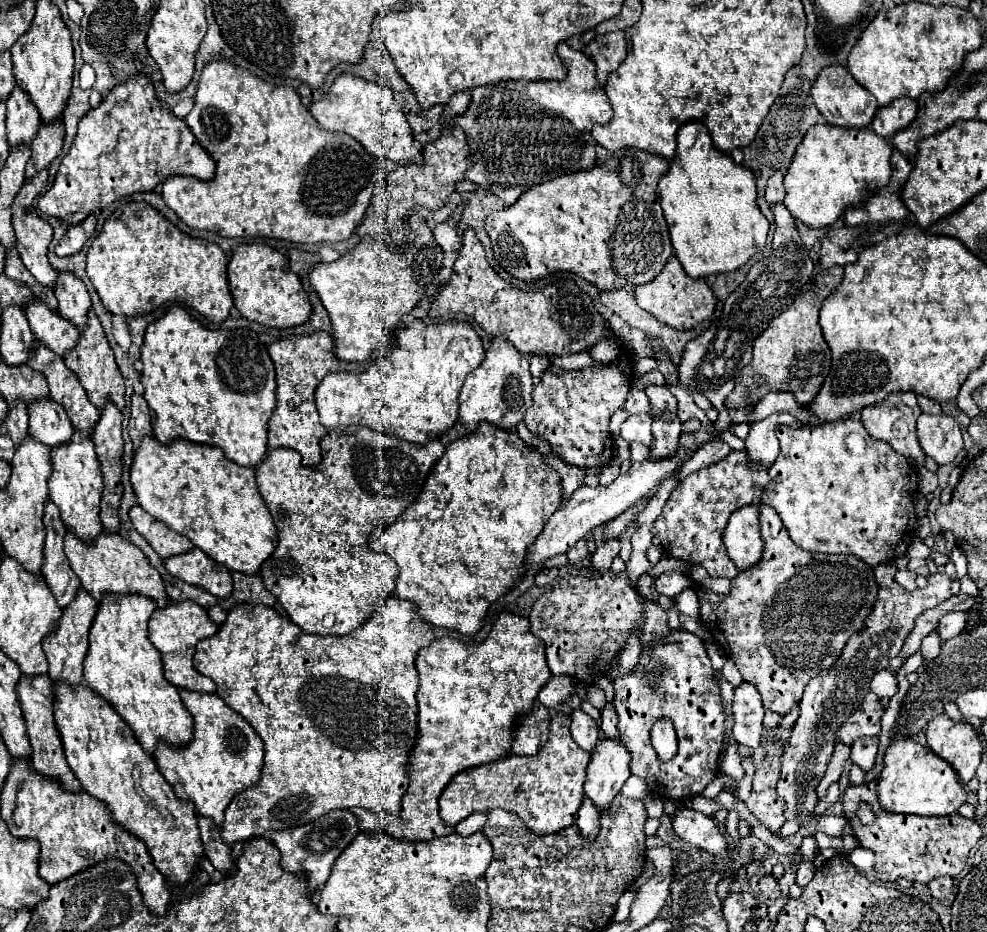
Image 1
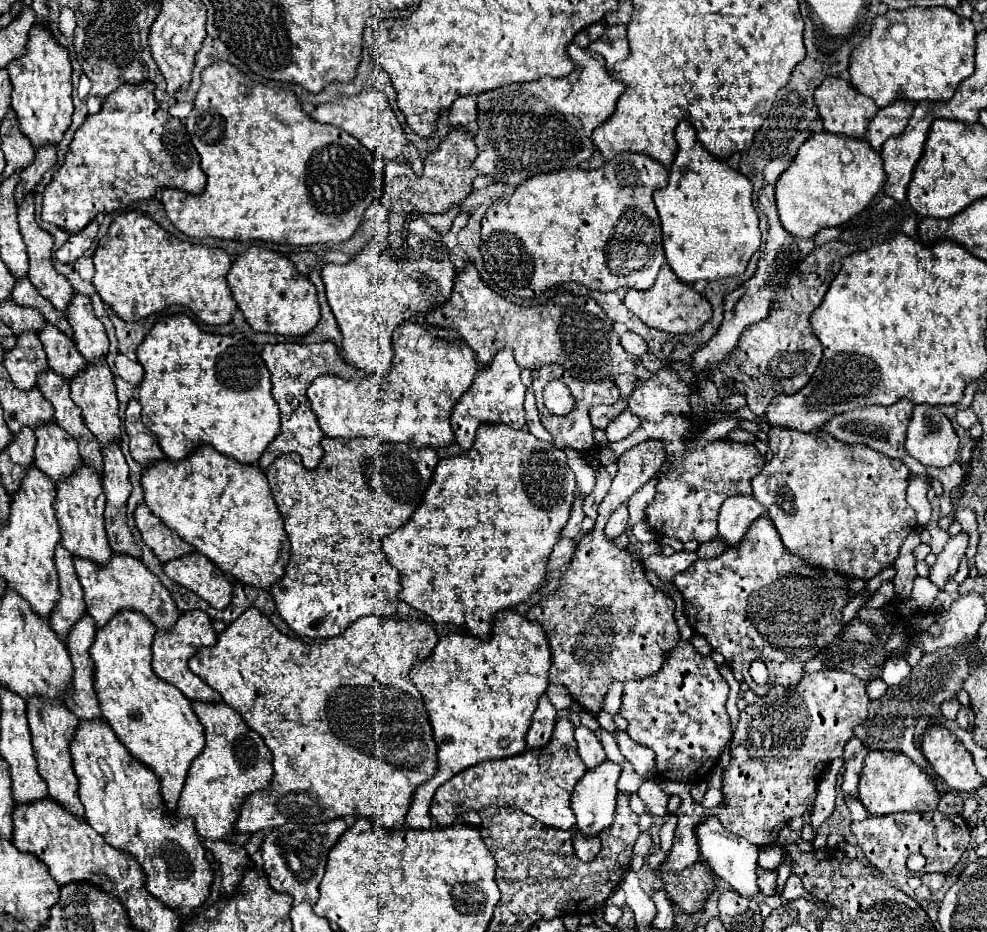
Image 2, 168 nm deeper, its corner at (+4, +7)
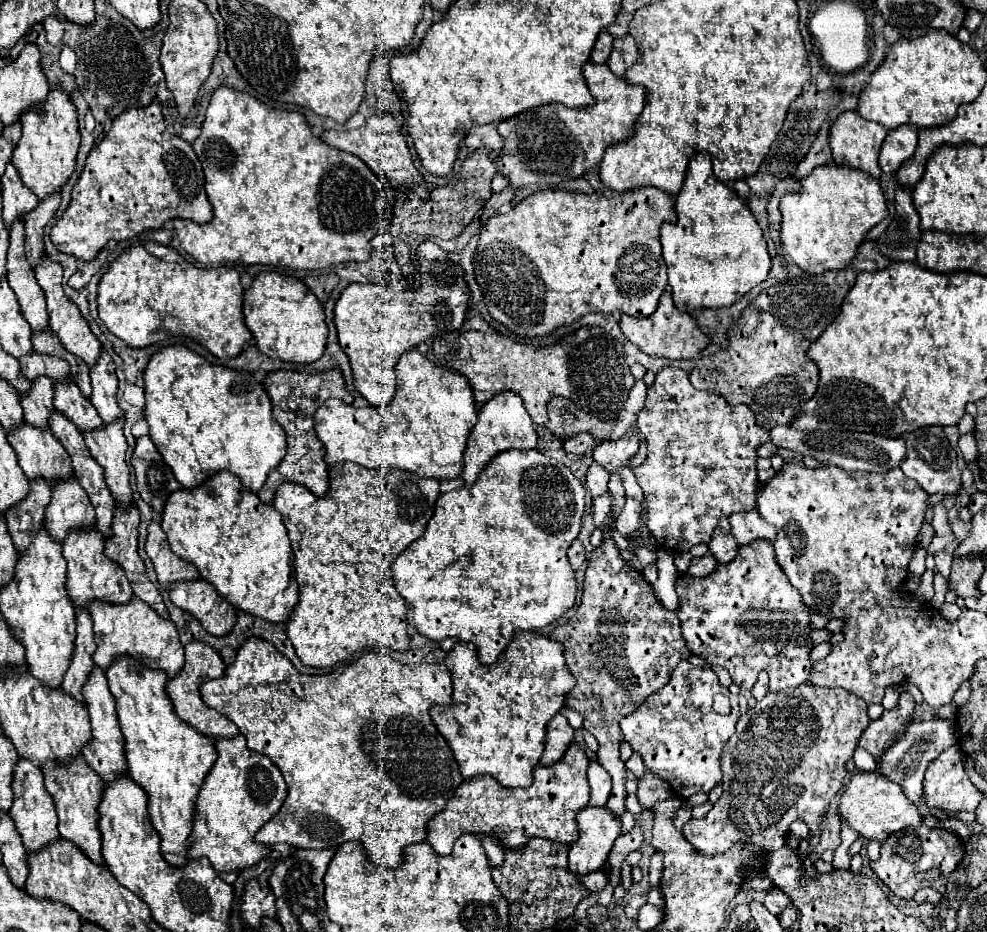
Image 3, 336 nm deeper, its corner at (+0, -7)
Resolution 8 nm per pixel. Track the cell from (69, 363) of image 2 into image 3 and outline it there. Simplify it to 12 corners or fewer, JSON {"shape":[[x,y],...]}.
{"shape":[[75,381],[55,383],[53,405],[75,427],[103,425]]}

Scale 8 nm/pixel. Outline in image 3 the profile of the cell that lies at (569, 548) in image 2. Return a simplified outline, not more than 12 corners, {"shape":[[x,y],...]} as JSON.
{"shape":[[575,541],[569,549],[573,569],[579,569],[585,561],[585,547]]}

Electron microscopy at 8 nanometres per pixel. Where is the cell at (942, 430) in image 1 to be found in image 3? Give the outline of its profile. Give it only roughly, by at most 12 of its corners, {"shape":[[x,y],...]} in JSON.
{"shape":[[943,427],[905,435],[899,467],[927,495],[959,495],[961,471]]}

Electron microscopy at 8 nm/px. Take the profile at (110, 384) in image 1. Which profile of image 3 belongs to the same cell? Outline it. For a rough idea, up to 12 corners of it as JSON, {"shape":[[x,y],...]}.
{"shape":[[123,421],[87,431],[115,503],[133,507]]}

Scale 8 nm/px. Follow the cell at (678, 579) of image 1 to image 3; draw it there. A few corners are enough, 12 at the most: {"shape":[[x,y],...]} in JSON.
{"shape":[[711,553],[695,557],[685,575],[705,577],[719,565]]}

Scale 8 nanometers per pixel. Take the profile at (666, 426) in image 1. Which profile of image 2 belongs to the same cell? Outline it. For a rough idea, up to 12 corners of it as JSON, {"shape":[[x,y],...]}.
{"shape":[[665,445],[619,457],[559,589],[525,615],[549,681],[591,713],[611,679],[653,675],[675,601],[603,535]]}

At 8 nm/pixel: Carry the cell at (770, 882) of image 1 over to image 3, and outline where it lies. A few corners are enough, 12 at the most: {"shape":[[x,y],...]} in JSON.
{"shape":[[773,887],[763,905],[773,915],[779,915],[791,905],[781,889]]}

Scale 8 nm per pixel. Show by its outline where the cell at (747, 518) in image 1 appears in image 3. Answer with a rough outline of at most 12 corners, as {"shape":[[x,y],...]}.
{"shape":[[757,509],[733,513],[731,533],[739,545],[775,541],[777,527]]}

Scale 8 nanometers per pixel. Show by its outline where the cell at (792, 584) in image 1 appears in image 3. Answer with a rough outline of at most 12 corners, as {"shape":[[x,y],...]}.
{"shape":[[771,543],[675,591],[687,649],[751,689],[811,671],[811,611]]}

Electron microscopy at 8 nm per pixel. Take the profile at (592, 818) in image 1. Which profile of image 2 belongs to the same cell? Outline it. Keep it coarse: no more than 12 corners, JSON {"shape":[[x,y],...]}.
{"shape":[[573,829],[573,847],[581,861],[599,853],[599,837],[579,837]]}

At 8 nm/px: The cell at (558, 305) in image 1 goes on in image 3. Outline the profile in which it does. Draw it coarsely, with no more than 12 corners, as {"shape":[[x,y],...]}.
{"shape":[[479,313],[433,343],[477,411],[513,391],[533,425],[567,397],[617,419],[635,385],[623,345],[583,327],[535,349]]}

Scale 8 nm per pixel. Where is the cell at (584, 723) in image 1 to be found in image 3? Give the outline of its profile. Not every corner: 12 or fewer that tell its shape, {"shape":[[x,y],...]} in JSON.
{"shape":[[589,763],[591,807],[605,807],[611,775]]}

